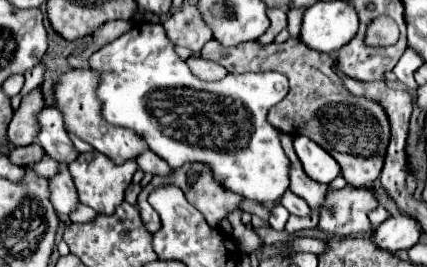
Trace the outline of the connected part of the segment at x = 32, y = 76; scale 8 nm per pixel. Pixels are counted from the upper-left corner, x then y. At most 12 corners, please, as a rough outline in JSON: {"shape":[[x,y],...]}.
{"shape":[[38,63],[26,71],[22,95],[28,95],[44,81],[46,65]]}

